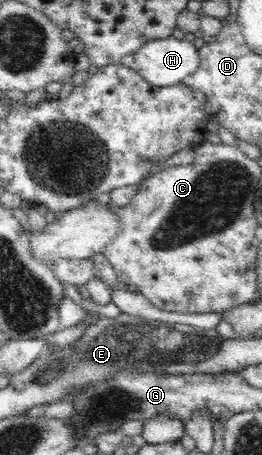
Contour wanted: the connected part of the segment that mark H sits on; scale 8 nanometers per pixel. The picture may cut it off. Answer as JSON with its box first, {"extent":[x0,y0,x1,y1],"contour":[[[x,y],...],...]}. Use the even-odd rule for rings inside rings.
{"extent":[131,37,200,88],"contour":[[[174,37],[153,39],[137,49],[131,65],[145,82],[163,88],[184,82],[200,65],[200,56],[192,43]]]}

